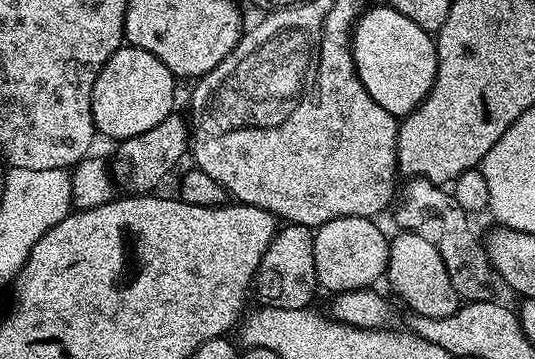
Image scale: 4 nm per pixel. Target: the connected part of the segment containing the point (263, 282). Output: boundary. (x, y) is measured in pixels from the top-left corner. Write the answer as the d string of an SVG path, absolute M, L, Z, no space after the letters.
M285 224L278 229L267 252L263 252L255 279L255 298L261 306L304 310L316 294L319 294L313 251L314 231L308 226Z

